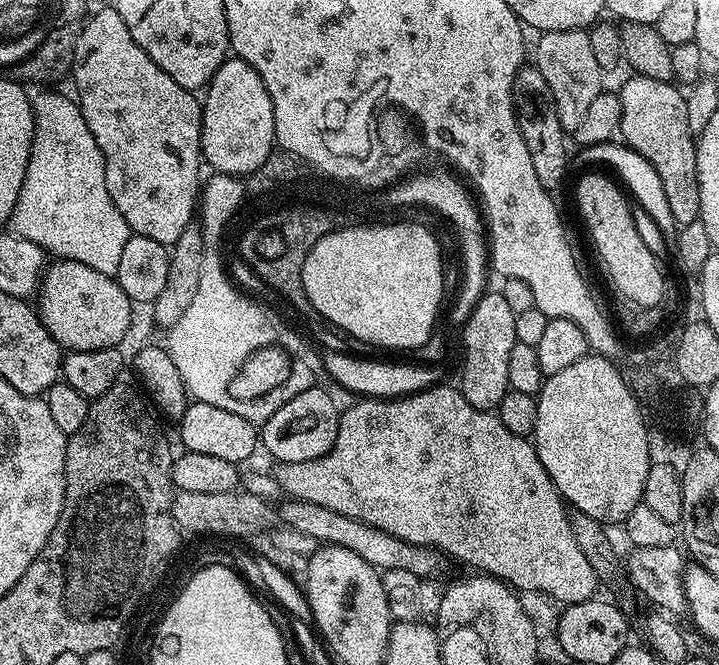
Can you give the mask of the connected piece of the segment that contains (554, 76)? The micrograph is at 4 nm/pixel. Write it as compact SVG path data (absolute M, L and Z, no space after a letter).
M578 28L558 30L545 32L539 39L536 44L534 67L542 70L542 78L546 78L546 86L550 86L550 94L556 103L558 118L565 133L575 133L578 122L582 122L582 117L590 107L590 102L594 102L594 98L598 98L598 94L602 91L600 84L602 70L594 59L588 32Z

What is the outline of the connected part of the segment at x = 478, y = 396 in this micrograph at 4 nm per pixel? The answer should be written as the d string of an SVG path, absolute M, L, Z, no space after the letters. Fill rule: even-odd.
M488 290L480 297L467 324L463 325L464 373L460 376L458 387L466 402L470 402L470 406L485 410L499 409L502 398L510 391L508 362L510 350L514 350L516 345L515 321L514 310L510 310L506 298L502 298L500 291Z

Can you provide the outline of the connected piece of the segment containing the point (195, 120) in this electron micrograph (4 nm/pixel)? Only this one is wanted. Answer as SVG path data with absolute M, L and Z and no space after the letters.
M112 6L101 12L93 11L87 17L74 50L70 76L76 79L75 95L86 118L86 126L90 126L90 134L94 134L94 142L98 142L98 150L102 150L106 190L110 190L118 214L126 218L129 233L154 238L154 242L165 246L178 242L182 230L189 228L197 215L198 197L202 192L201 101L195 100L189 89L178 86L178 82L174 82L174 78L162 71L150 54L130 38L126 22L122 22Z

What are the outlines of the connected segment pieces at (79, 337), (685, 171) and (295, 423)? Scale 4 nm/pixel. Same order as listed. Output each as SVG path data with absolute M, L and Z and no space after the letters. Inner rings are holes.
M59 258L53 259L45 267L34 307L46 330L50 330L61 349L74 352L123 345L134 311L132 300L113 277L98 274L98 270L82 262Z
M629 75L618 95L622 102L620 136L623 143L646 158L662 180L666 199L670 202L674 222L683 226L700 218L698 162L696 140L686 126L685 93L675 83L655 81L654 78Z
M317 386L310 390L302 390L295 398L290 398L282 410L274 410L274 414L265 420L258 432L258 440L276 462L302 462L324 456L334 446L334 438L338 434L341 409L336 408L332 396Z

